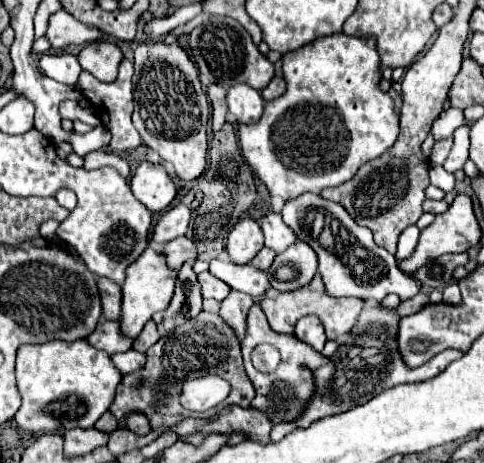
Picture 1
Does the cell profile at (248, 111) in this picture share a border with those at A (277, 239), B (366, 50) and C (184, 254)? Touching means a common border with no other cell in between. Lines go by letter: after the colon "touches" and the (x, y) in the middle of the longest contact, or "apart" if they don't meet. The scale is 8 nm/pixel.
A: apart
B: touches (258, 120)
C: apart

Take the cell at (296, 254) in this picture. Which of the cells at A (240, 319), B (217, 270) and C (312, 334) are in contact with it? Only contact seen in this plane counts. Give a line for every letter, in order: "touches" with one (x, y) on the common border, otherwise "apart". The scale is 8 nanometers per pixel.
A: apart
B: touches (267, 278)
C: apart

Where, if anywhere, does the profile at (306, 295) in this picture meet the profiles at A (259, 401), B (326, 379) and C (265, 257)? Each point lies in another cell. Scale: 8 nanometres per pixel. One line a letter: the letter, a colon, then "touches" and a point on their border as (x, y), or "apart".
A: touches (268, 321)
B: touches (355, 323)
C: apart

